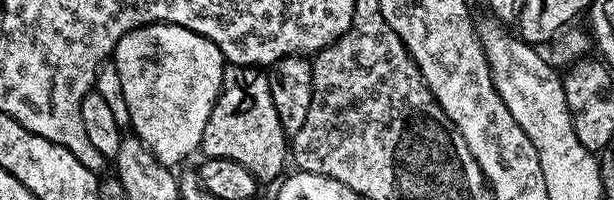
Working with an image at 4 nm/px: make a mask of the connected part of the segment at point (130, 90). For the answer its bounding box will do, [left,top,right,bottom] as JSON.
[113,25,225,167]

